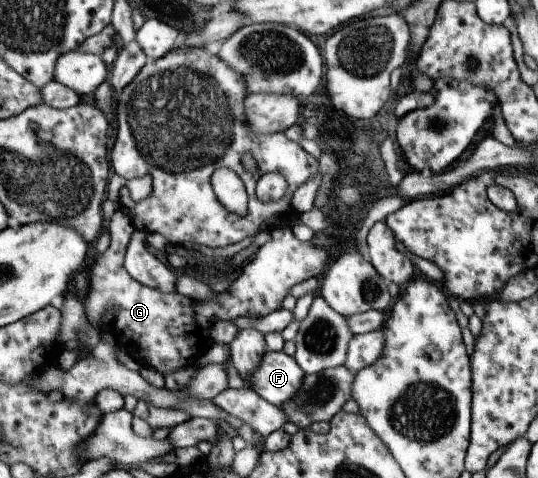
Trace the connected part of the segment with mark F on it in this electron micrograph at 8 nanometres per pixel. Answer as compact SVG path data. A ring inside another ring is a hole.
M266 350L258 368L248 378L249 388L260 398L280 407L299 391L304 375L293 357L282 351Z

